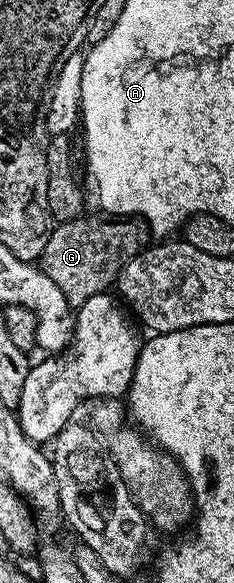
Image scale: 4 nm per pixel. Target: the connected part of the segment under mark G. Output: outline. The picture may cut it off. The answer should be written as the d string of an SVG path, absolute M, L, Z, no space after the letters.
M85 213L79 219L71 219L68 223L56 223L48 232L46 249L40 254L38 266L50 280L54 281L66 297L72 308L78 309L90 297L103 295L109 290L108 286L115 284L120 277L120 270L129 263L135 255L140 254L145 246L146 231L135 218L109 217L104 213Z

